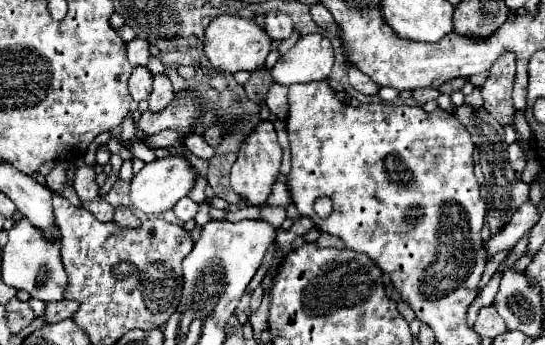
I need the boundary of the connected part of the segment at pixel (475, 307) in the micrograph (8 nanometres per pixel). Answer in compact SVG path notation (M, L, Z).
M495 273L491 277L491 281L481 289L479 297L475 299L475 303L469 307L469 313L467 313L467 323L473 325L475 319L477 319L477 313L483 309L483 307L489 307L495 299L495 293L497 293L497 287L499 287L499 281L501 281L501 273Z

